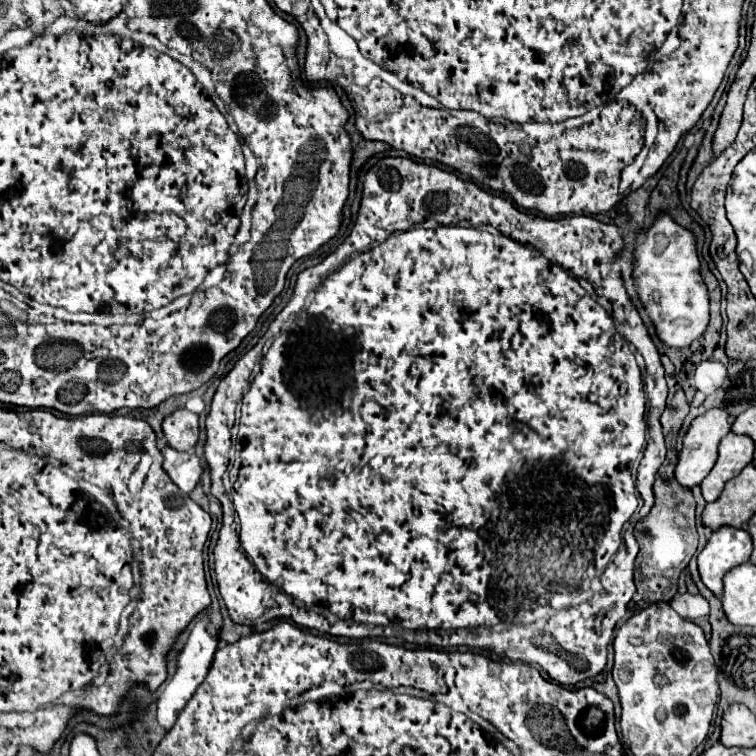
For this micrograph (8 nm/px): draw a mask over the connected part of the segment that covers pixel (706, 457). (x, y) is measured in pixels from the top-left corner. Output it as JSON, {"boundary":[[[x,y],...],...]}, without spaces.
{"boundary":[[[725,408],[707,410],[705,414],[701,414],[693,420],[691,428],[687,430],[687,434],[683,438],[683,448],[679,450],[677,466],[675,466],[675,478],[683,488],[691,490],[703,482],[703,478],[711,472],[711,468],[717,460],[717,446],[719,446],[721,438],[727,436],[729,432],[731,432],[731,424],[729,424],[729,414]]]}

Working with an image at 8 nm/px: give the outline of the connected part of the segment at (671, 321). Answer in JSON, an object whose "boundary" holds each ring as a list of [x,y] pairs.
{"boundary":[[[661,214],[637,240],[639,242],[633,252],[633,278],[639,286],[639,298],[655,324],[657,336],[673,348],[689,346],[709,324],[709,296],[699,274],[695,238],[689,230],[673,222],[671,216]]]}

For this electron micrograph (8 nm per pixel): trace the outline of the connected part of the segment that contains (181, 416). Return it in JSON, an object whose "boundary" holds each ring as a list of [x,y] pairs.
{"boundary":[[[181,408],[163,422],[163,432],[171,448],[191,450],[199,442],[199,416]]]}

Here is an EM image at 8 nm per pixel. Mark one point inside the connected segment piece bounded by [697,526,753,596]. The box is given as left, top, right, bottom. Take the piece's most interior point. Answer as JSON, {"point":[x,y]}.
{"point":[729,547]}

